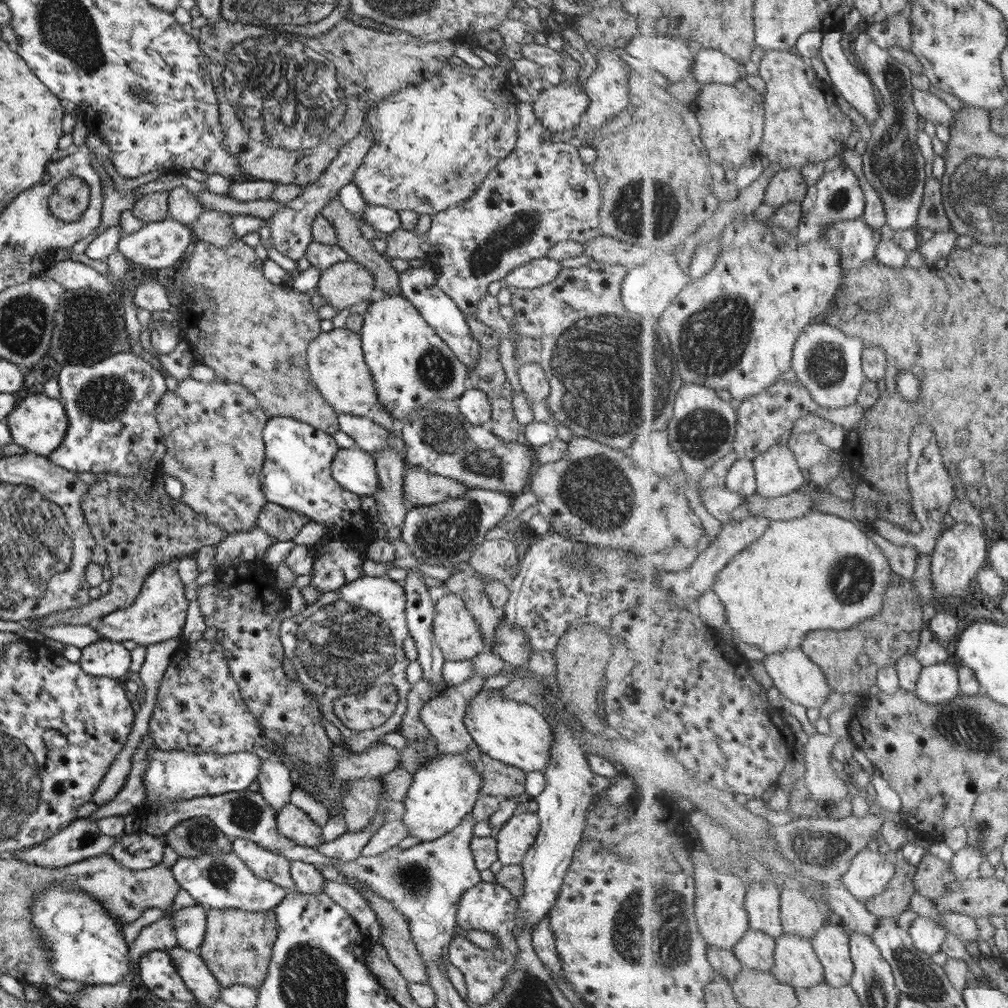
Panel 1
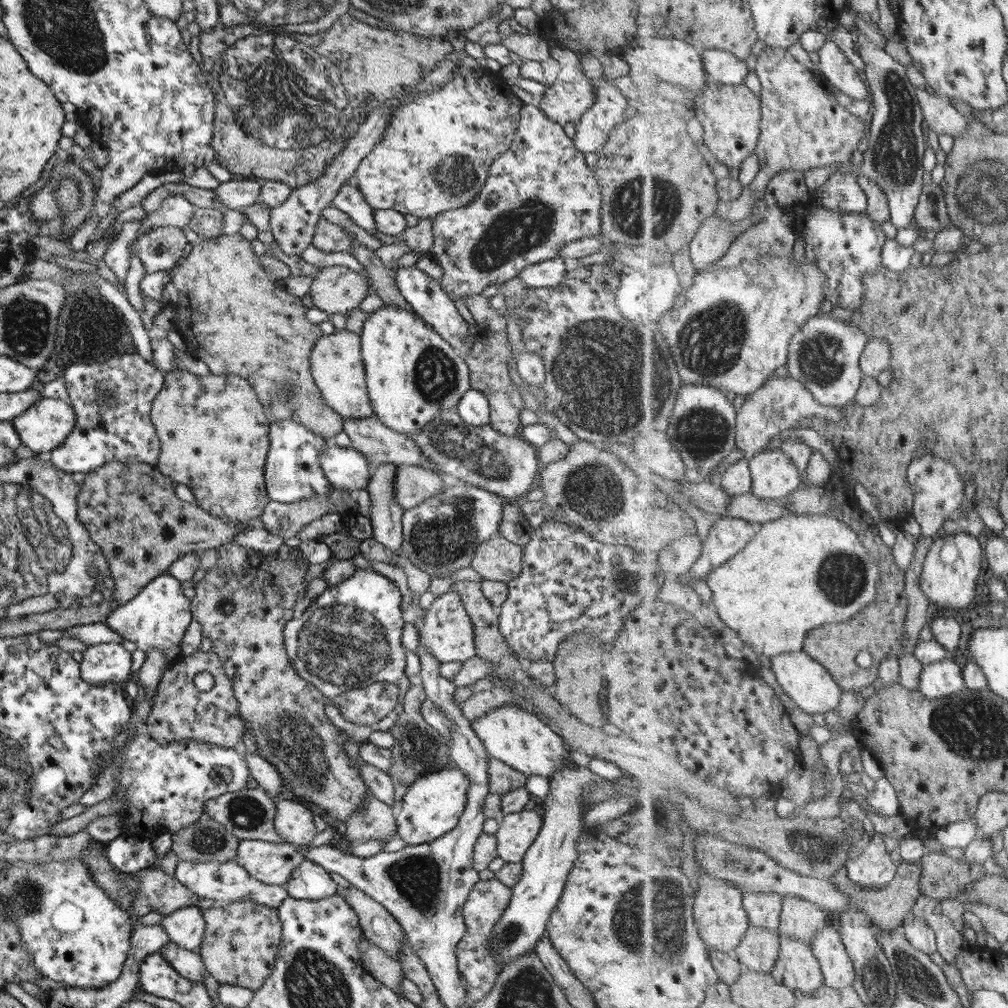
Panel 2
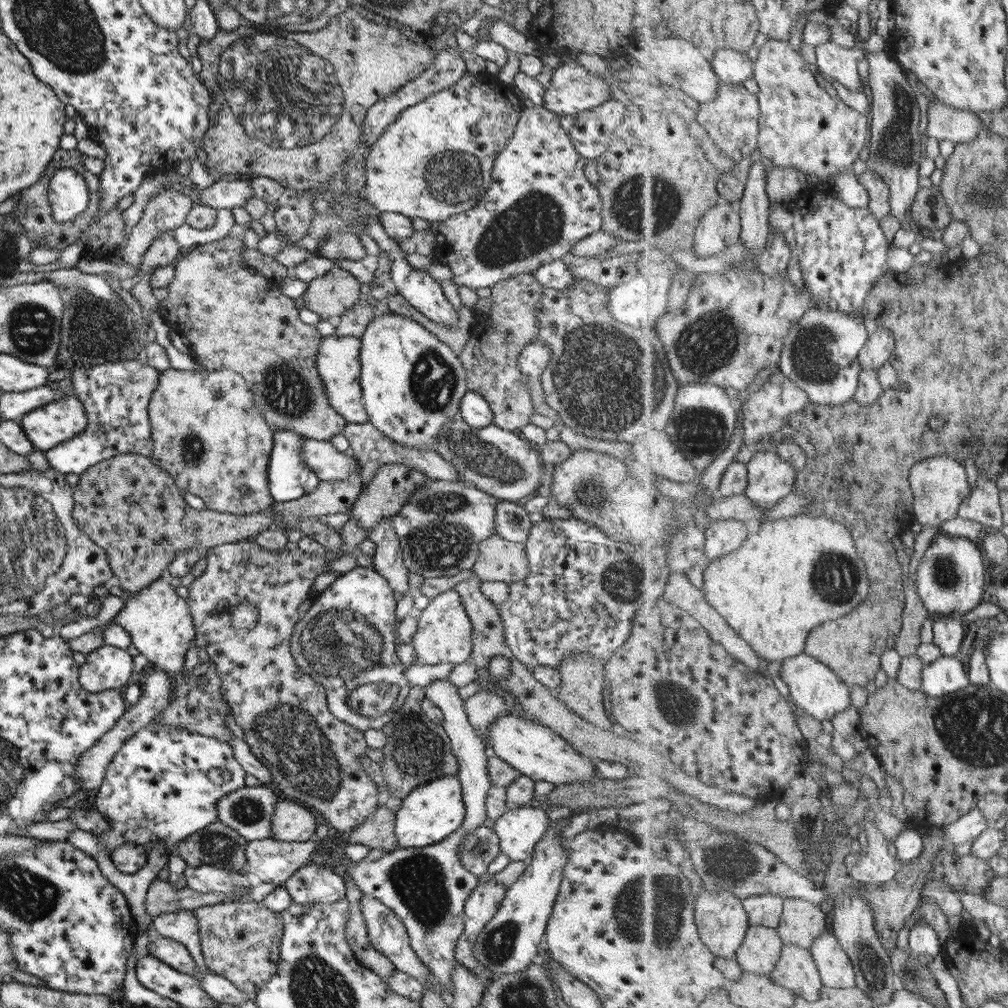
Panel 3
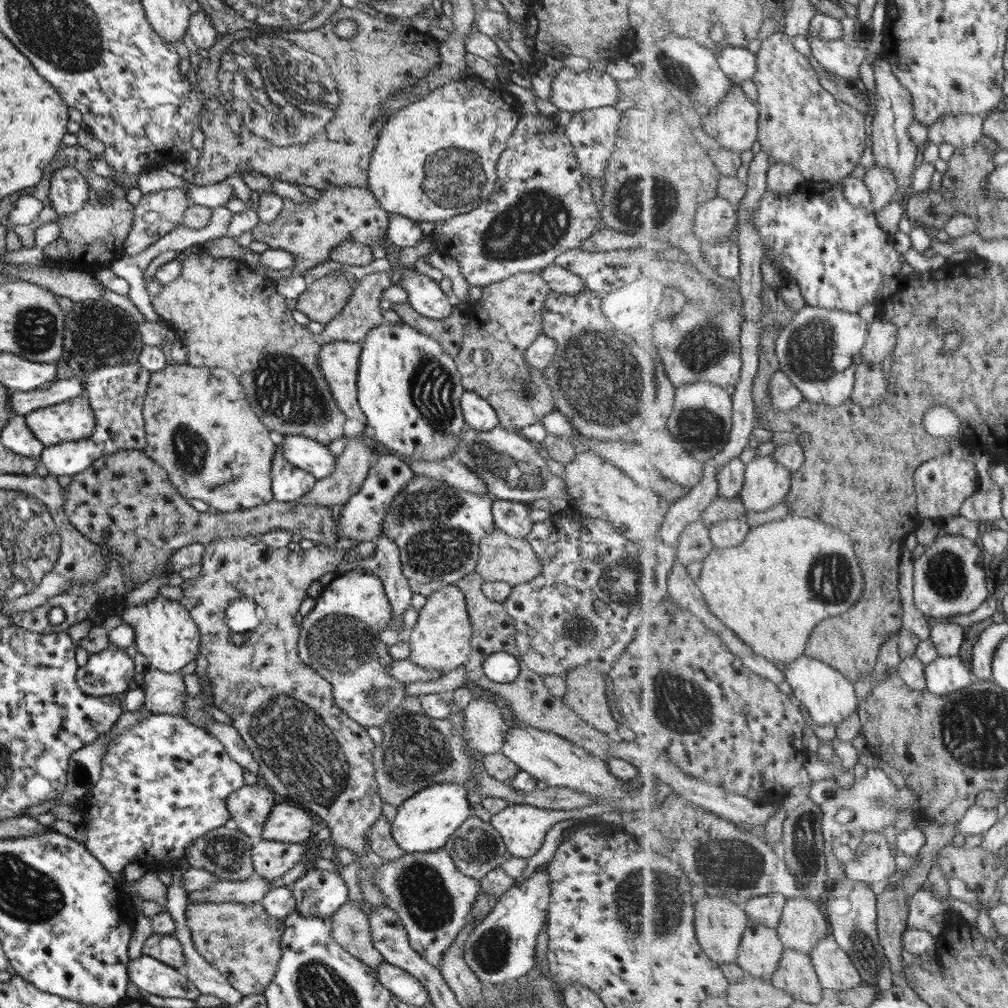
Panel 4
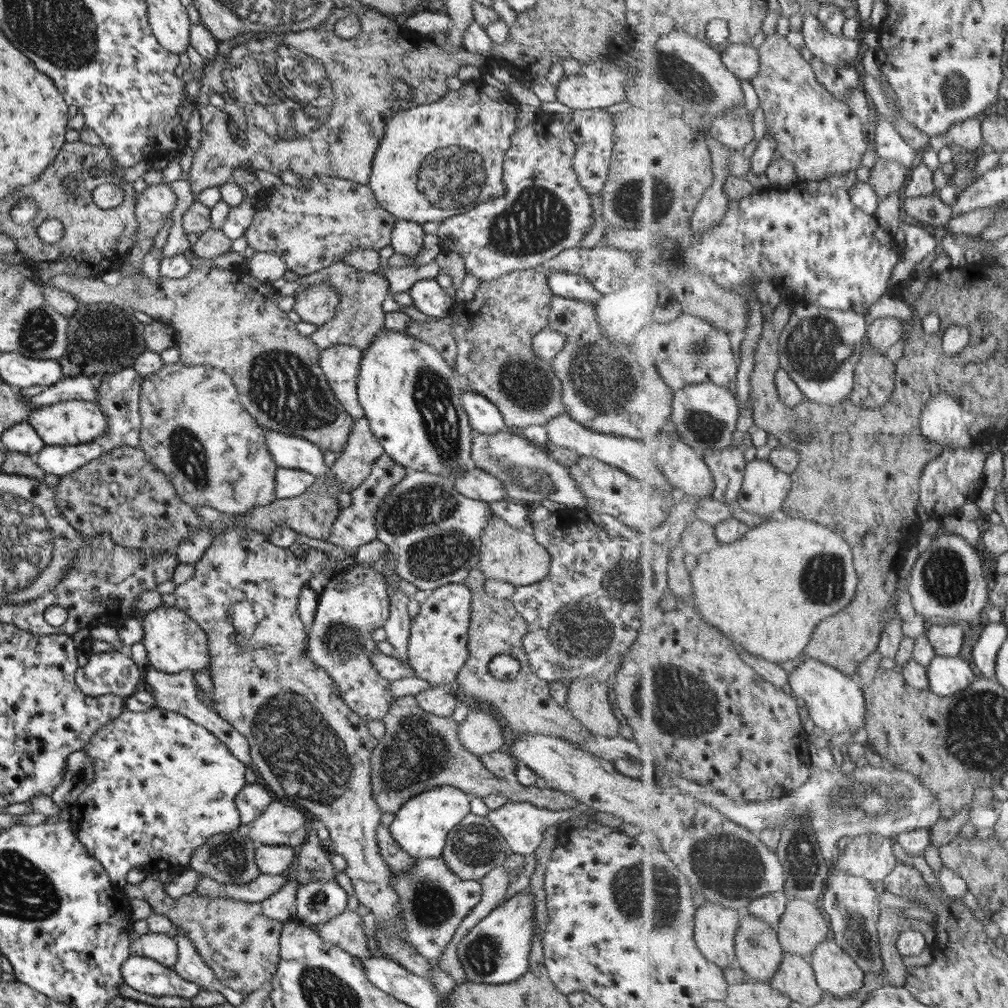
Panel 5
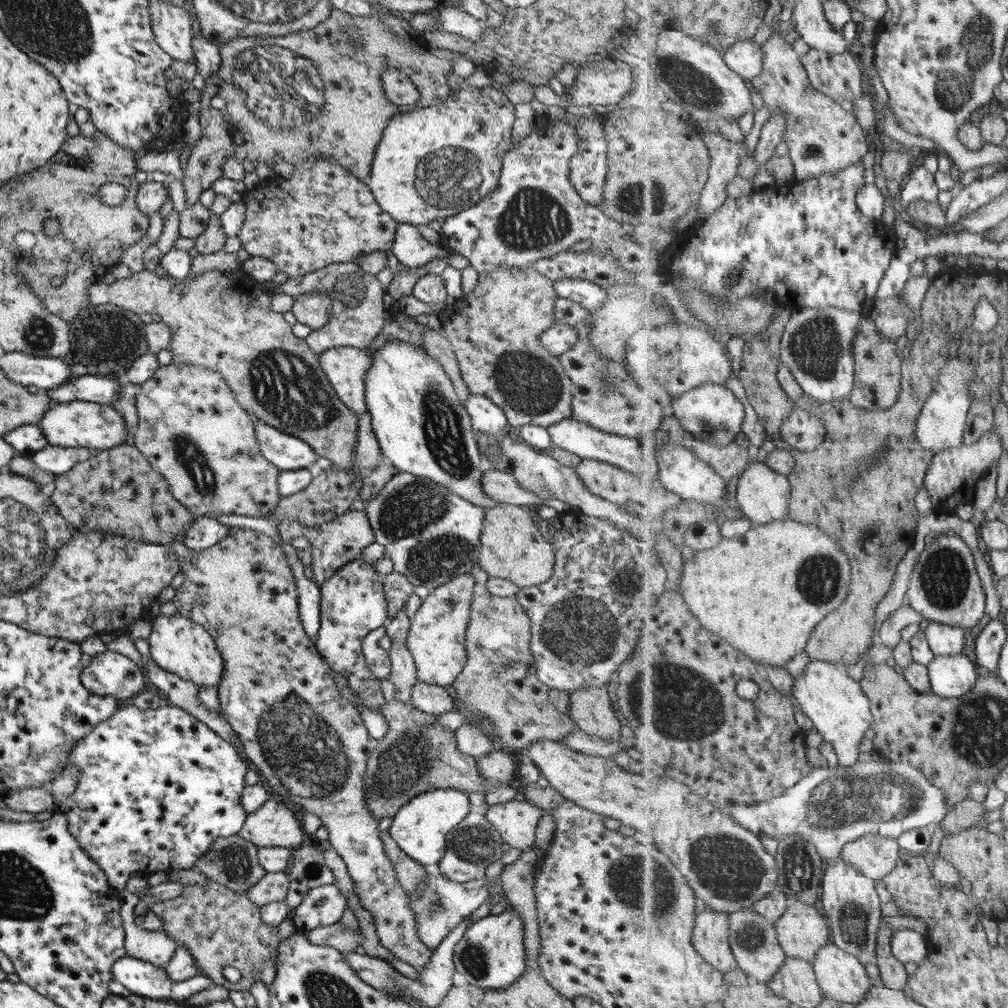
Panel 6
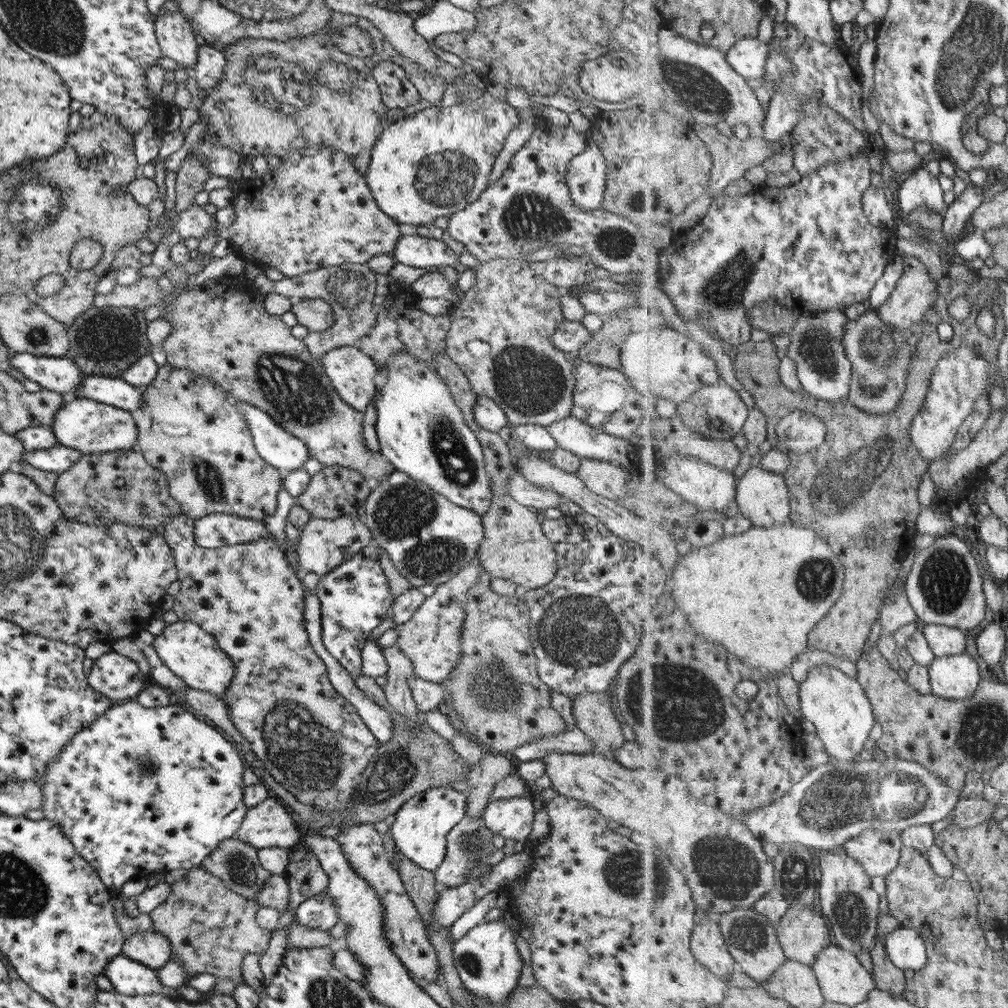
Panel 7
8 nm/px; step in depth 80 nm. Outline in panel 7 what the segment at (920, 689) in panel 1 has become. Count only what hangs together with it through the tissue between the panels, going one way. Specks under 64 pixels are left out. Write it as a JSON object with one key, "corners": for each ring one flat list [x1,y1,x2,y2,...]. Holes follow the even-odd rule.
{"corners":[[972,654,937,657,929,673,932,694,947,700,974,696,982,682,979,664]]}

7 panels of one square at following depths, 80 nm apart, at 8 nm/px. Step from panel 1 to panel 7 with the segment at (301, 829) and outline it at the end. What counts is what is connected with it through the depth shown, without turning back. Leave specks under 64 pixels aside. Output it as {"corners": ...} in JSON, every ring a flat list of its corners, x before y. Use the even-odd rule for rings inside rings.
{"corners":[[271,796,246,810,235,836,256,850,273,847,292,850,300,842,289,814]]}

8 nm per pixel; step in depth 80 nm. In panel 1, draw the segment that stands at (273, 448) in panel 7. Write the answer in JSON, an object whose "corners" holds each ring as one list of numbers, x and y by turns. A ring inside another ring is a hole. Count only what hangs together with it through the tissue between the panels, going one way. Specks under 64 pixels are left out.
{"corners":[[340,448,332,456,330,471,335,482,358,497,371,497,378,492,374,458,364,450]]}

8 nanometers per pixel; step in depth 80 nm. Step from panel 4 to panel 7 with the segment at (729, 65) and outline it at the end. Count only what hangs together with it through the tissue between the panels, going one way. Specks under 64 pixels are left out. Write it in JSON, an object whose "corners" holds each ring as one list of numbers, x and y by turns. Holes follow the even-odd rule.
{"corners":[[751,36,737,41,726,52,726,57,739,74,747,80,757,82,766,74,769,53,769,44,762,42,756,36]]}

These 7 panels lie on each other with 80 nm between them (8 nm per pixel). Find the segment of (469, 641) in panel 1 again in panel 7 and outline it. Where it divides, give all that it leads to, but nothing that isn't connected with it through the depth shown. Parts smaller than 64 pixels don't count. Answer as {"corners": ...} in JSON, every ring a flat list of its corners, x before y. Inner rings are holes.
{"corners":[[477,552,469,564,460,568,449,580,435,586,434,592,426,596,421,605,413,611,409,621,398,628,395,645,412,662,415,677,431,683,443,683,451,669,458,664,459,634,463,623,463,606,466,603,466,592,473,586,482,566,478,563]]}

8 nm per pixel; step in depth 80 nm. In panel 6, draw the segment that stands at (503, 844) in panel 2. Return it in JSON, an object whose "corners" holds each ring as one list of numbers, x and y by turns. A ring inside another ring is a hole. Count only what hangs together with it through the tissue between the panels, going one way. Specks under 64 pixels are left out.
{"corners":[[511,799,488,806,484,817,510,848,523,851,533,844,535,827,544,813,551,814,550,811,537,808,525,799]]}

